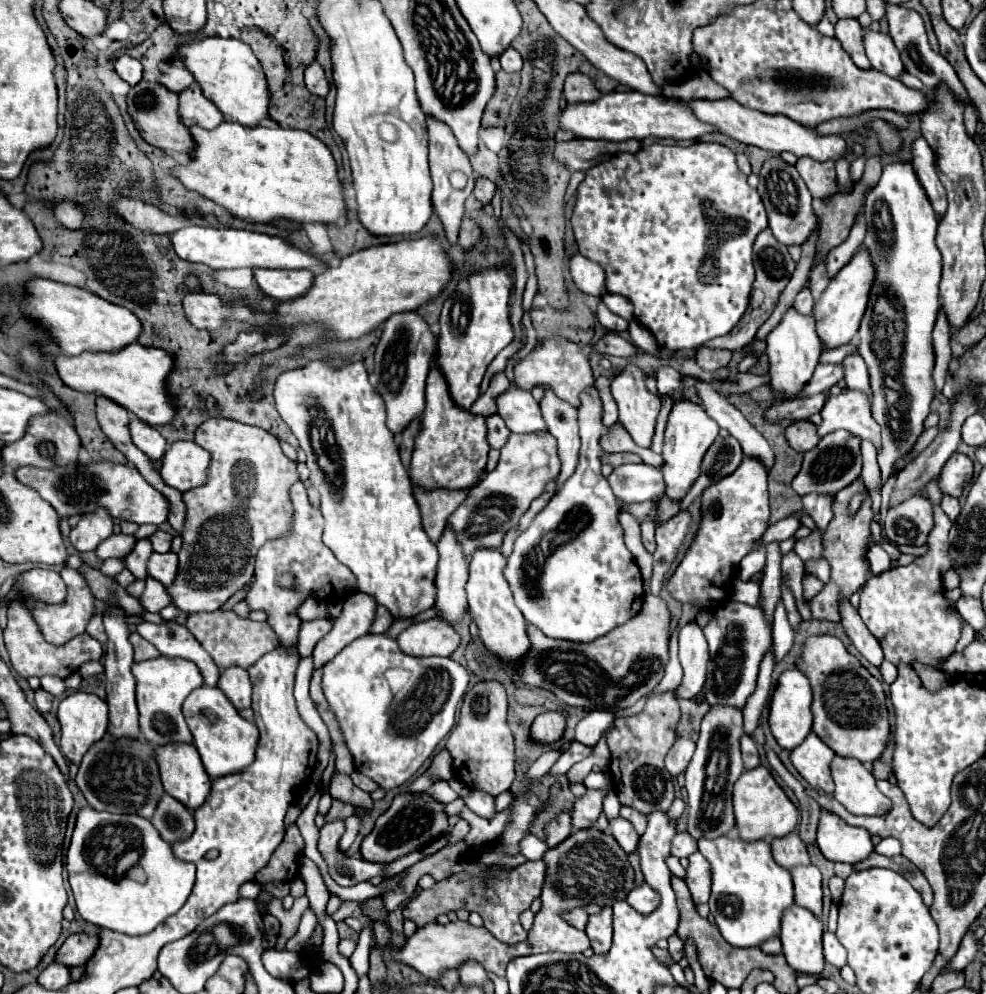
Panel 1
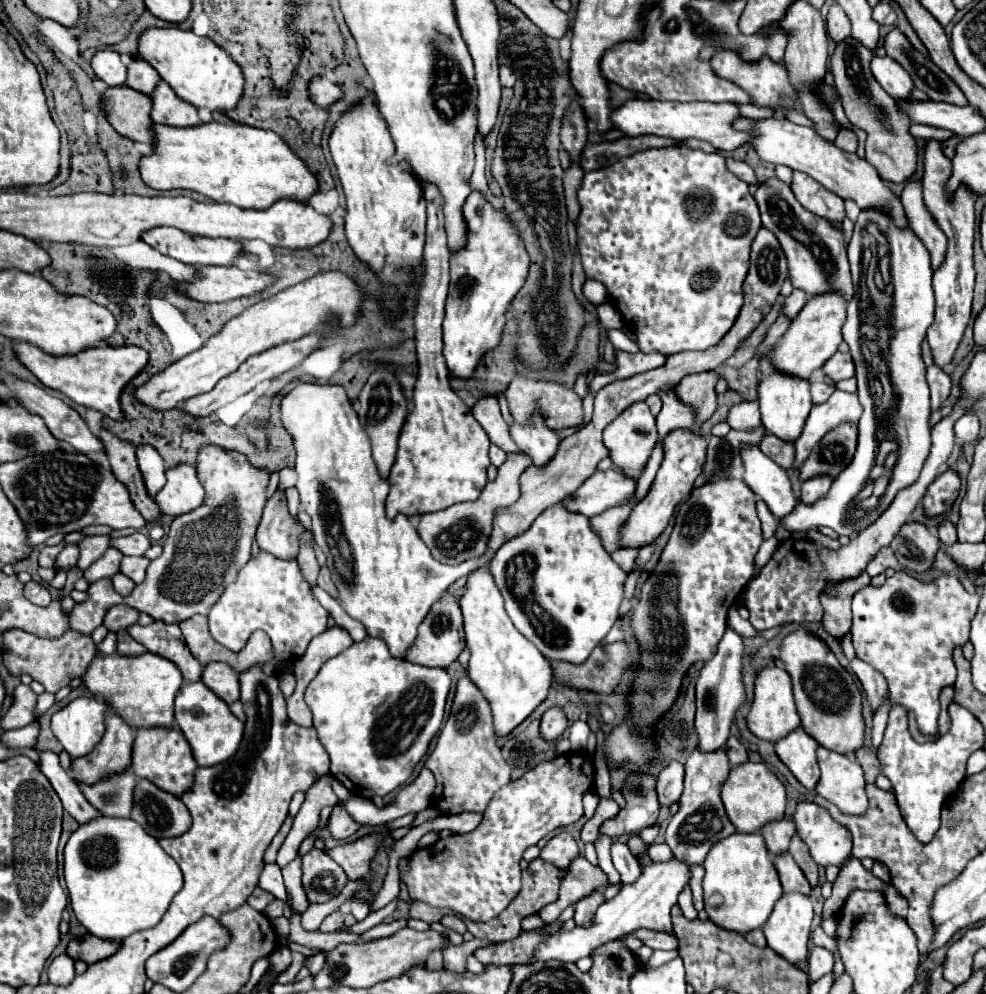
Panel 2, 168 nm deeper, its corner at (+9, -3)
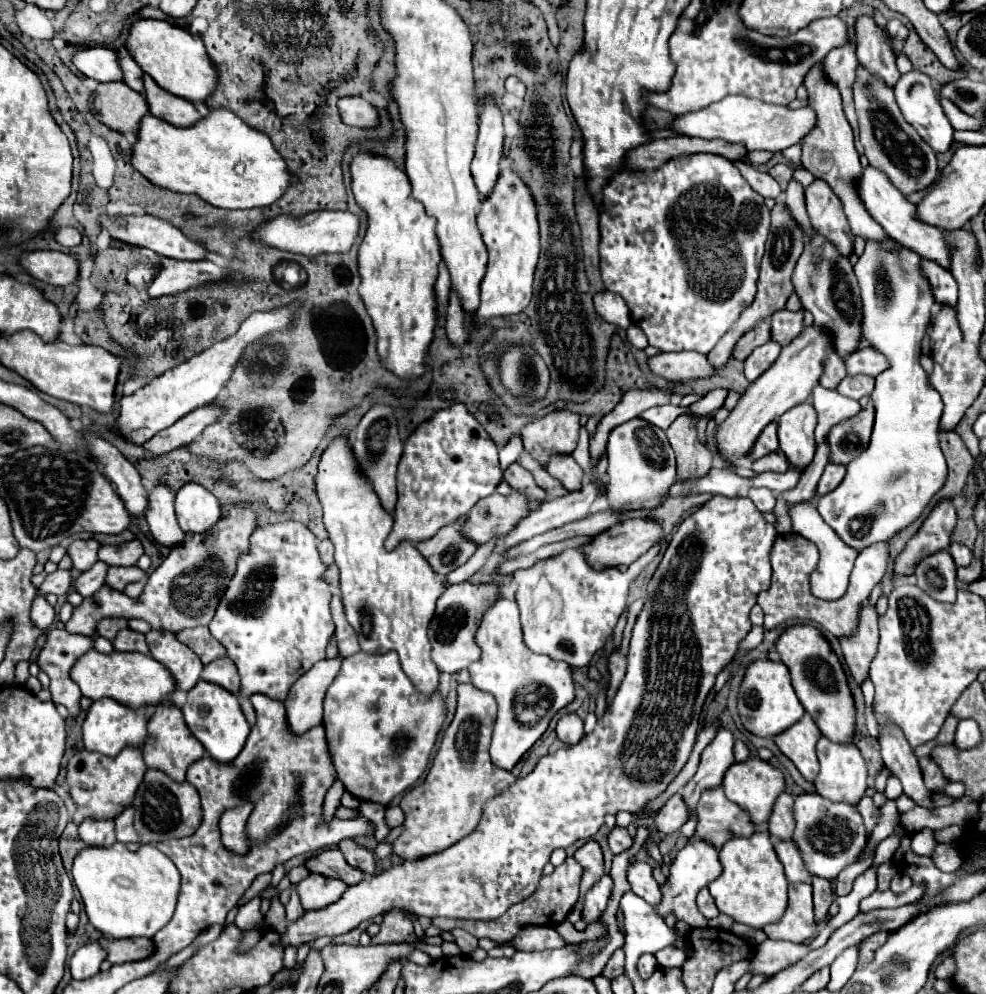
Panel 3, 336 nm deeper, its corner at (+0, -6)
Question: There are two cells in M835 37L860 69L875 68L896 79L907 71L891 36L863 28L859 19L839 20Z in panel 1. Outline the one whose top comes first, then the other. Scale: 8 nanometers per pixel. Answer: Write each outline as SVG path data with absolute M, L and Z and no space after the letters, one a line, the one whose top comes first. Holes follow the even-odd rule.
M843 19L835 24L835 37L852 62L860 69L871 69L872 65L865 54L864 35L865 28L859 24L859 19Z
M865 28L864 47L872 68L878 72L898 79L907 71L891 36Z

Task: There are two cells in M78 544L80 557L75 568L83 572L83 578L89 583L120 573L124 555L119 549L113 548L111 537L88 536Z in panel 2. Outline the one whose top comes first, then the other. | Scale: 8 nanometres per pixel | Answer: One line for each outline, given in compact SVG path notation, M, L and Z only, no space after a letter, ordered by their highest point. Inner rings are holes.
M88 536L78 543L80 557L75 568L78 571L88 569L97 559L103 558L103 554L112 546L112 538L104 536Z
M109 548L103 554L103 558L97 559L88 569L83 570L85 579L89 583L97 581L97 579L112 578L120 573L122 567L123 553L117 548Z

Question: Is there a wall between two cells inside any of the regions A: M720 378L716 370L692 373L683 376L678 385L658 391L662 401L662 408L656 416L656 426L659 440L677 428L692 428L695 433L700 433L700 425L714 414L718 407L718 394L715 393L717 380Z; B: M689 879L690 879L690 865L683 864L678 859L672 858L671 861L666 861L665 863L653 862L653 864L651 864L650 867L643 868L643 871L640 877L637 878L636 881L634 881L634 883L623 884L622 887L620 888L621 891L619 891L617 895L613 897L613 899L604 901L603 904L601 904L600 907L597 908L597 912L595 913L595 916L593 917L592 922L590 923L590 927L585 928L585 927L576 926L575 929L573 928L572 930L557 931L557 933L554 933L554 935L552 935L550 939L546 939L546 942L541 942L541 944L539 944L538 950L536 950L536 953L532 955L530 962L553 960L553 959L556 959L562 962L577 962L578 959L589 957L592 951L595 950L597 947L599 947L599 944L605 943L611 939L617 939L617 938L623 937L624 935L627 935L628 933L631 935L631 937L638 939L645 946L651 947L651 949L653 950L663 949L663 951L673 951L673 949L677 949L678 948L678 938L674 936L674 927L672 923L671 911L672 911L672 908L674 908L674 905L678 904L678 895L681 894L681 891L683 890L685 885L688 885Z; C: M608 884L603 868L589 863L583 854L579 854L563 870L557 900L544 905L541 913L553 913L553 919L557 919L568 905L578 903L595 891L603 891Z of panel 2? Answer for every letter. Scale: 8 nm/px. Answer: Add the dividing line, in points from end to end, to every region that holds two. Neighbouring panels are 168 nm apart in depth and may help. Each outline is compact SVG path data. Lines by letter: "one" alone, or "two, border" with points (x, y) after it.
A: two, border (678, 385), (676, 392), (696, 410), (696, 420), (692, 427)
B: two, border (629, 933), (632, 930), (645, 927), (657, 931), (661, 930), (673, 936)
C: one

